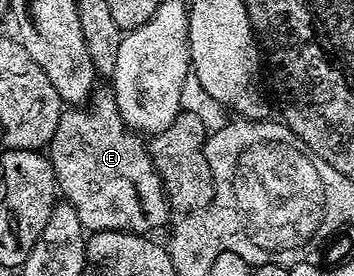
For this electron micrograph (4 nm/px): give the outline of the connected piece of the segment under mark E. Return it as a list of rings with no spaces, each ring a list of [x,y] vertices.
[[[97,94],[94,102],[91,104],[90,111],[88,109],[64,109],[61,110],[60,120],[58,121],[58,129],[54,129],[54,137],[52,142],[46,148],[48,159],[52,162],[52,168],[56,174],[56,186],[59,194],[70,204],[74,205],[74,209],[78,213],[78,221],[82,221],[85,232],[95,233],[97,231],[130,231],[133,233],[152,233],[155,227],[160,227],[168,219],[168,211],[170,212],[170,204],[167,195],[164,194],[164,184],[160,181],[160,174],[156,172],[156,166],[152,164],[152,156],[149,148],[146,146],[145,140],[139,134],[133,133],[129,127],[122,121],[122,117],[116,108],[116,100],[111,94]]]

